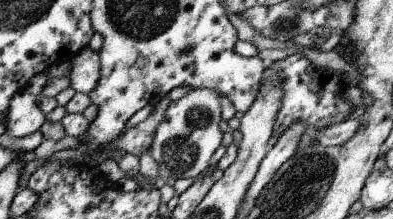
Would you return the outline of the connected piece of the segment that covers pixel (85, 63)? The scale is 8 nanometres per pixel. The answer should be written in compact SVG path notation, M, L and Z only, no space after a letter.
M86 47L80 50L77 57L74 57L70 63L70 87L76 93L90 94L100 80L101 65L98 52Z

